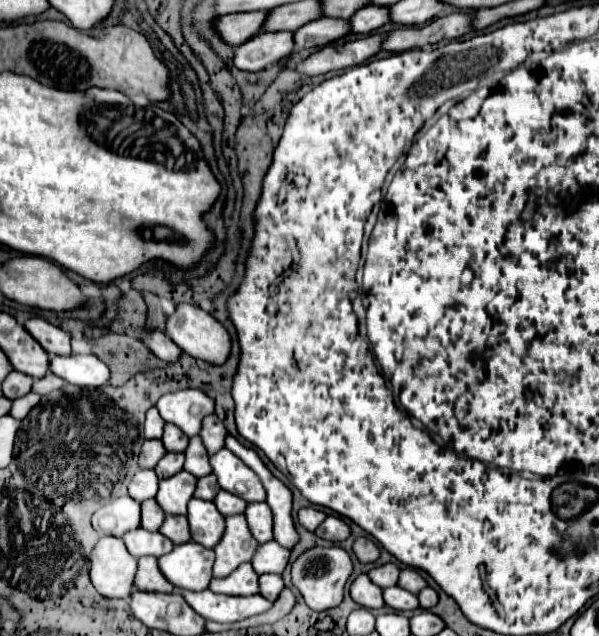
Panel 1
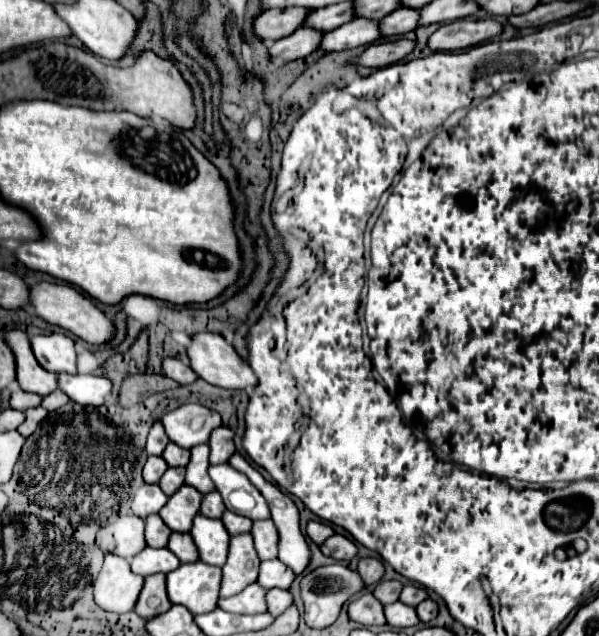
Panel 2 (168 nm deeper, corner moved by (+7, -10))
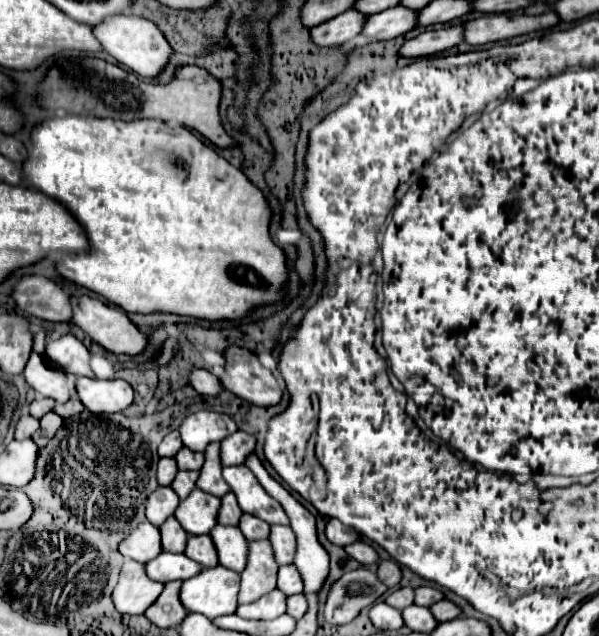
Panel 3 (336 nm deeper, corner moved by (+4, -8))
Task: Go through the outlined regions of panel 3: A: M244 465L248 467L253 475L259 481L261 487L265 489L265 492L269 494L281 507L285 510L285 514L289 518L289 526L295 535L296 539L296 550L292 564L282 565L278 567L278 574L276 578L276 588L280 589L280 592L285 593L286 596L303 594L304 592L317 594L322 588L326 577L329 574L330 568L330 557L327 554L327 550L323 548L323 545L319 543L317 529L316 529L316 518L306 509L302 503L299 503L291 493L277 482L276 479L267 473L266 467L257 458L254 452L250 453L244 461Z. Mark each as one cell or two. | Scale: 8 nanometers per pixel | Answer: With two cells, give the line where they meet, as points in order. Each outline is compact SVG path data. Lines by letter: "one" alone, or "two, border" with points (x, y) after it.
A: two, border (291, 564), (299, 573), (304, 591)

